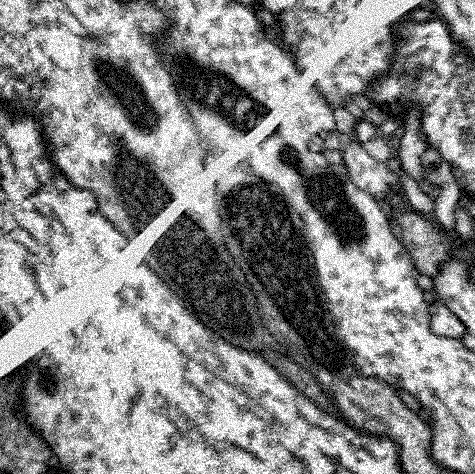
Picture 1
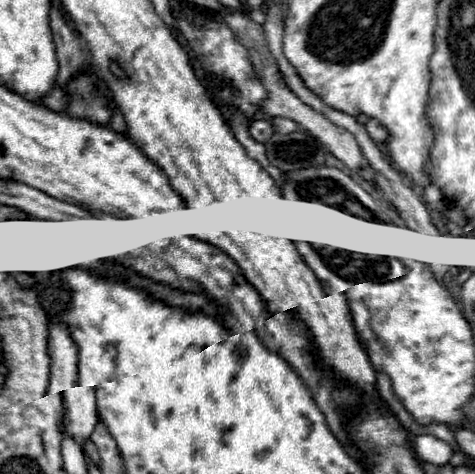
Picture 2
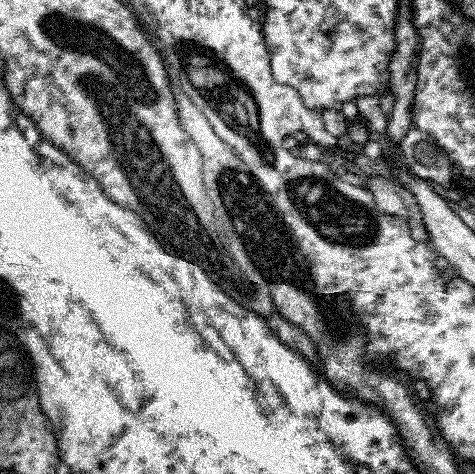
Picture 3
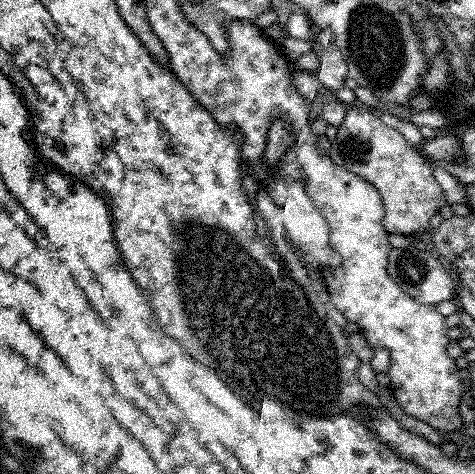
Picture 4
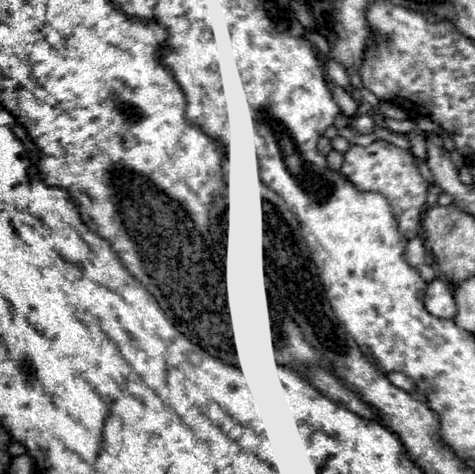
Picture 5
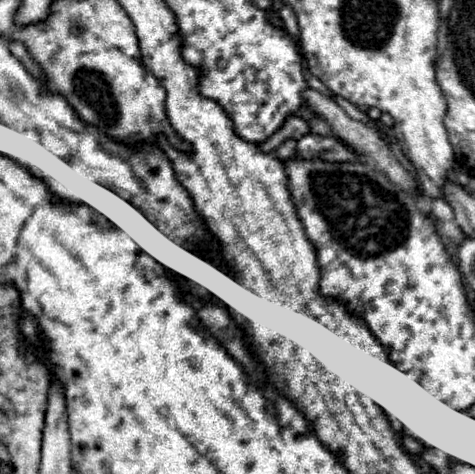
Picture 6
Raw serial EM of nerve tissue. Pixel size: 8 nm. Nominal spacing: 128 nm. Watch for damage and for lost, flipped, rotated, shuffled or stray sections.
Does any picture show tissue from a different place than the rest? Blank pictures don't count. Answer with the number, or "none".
none

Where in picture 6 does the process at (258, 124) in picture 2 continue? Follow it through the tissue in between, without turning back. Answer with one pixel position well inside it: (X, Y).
(294, 128)

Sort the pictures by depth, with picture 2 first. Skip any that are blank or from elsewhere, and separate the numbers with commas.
2, 6, 3, 1, 5, 4

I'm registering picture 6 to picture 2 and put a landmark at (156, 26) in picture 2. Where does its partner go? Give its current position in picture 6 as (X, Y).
(175, 25)

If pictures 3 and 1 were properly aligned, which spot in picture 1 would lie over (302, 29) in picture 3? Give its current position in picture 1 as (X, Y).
(308, 43)

